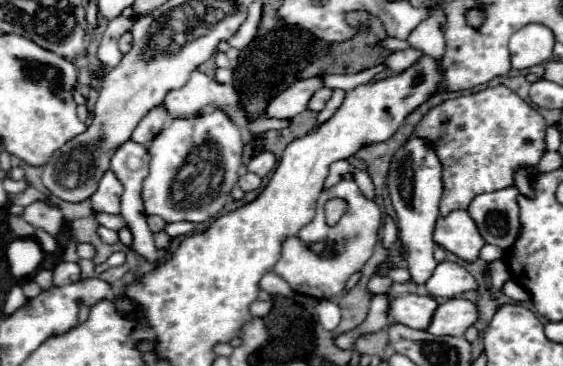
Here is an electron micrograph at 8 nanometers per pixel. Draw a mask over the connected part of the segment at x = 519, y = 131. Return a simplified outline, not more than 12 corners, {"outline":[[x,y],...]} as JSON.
{"outline":[[504,85],[440,103],[422,137],[442,217],[514,185],[544,117]]}

